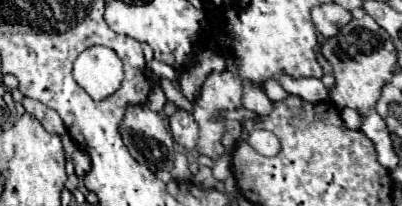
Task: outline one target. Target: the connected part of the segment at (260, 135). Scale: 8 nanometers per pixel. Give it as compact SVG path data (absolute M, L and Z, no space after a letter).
M266 129L250 131L248 137L246 137L246 143L252 145L260 155L266 155L266 157L272 157L280 151L278 137L272 131L266 131Z

